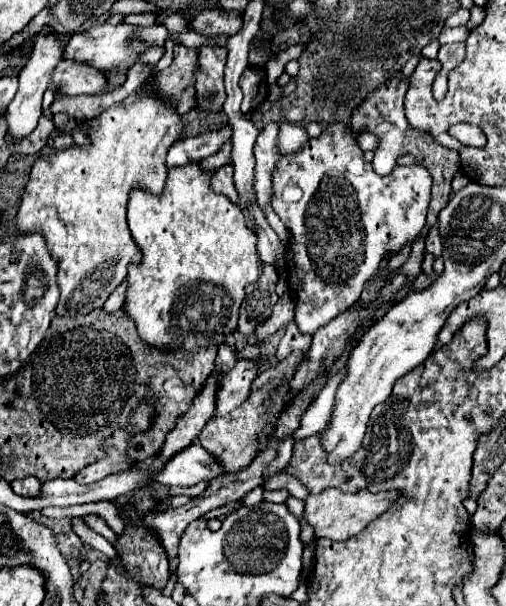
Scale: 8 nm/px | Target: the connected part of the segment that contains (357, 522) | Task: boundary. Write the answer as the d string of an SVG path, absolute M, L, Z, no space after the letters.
M326 489L318 495L308 495L304 499L304 519L312 525L316 537L328 537L332 541L346 541L352 535L360 533L370 521L382 515L388 507L392 507L396 497L398 497L396 491L370 493L368 489L362 489L360 493L342 493L340 489Z

